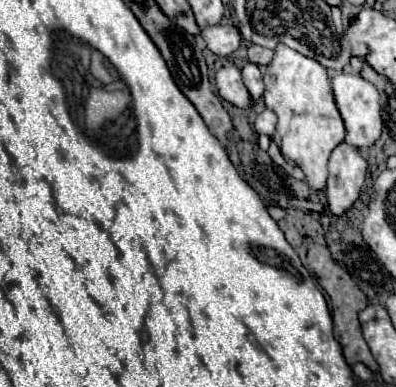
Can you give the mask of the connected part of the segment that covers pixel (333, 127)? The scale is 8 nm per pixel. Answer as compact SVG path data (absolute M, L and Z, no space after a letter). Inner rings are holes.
M285 44L275 48L273 62L265 74L265 106L279 118L277 140L283 156L293 160L307 176L313 190L323 190L327 182L327 160L331 152L345 140L345 126L333 100L327 70L315 60L301 56Z

